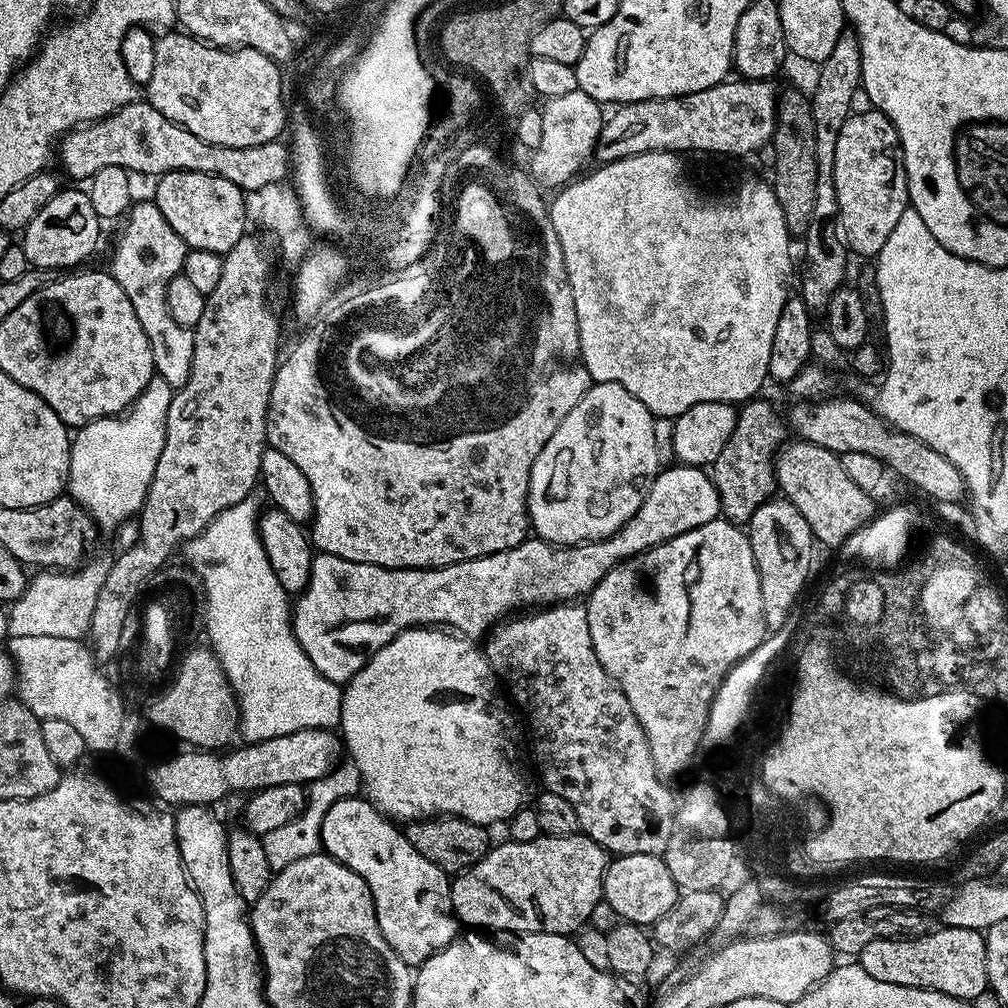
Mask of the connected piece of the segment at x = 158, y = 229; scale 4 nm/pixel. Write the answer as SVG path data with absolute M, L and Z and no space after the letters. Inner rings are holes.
M151 199L133 203L126 213L123 221L124 229L116 240L116 249L112 252L112 265L110 271L113 278L122 286L126 298L130 298L130 306L134 306L134 314L138 314L138 322L142 330L146 330L146 342L150 342L150 354L154 358L155 375L160 376L175 390L188 385L188 371L194 358L194 334L192 329L182 327L170 314L166 306L166 290L175 276L184 271L184 259L190 250L178 234L174 234L174 226L162 218L162 210Z

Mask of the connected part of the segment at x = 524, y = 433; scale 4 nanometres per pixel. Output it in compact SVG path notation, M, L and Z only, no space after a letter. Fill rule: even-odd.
M303 333L299 337L296 345L292 348L292 353L288 357L279 361L276 369L276 377L270 390L270 402L268 403L268 444L271 447L282 450L302 474L306 474L306 482L310 482L310 494L312 495L312 518L310 521L310 539L320 552L334 554L338 558L346 558L350 562L366 562L367 564L377 564L383 568L441 568L450 566L454 562L466 562L470 558L479 556L489 556L495 552L506 550L513 544L521 544L526 539L529 531L528 523L528 483L530 482L530 470L533 462L538 458L542 446L550 442L550 434L558 430L562 418L578 406L578 402L588 389L592 387L594 381L592 375L583 366L568 368L561 366L548 373L546 379L541 382L540 388L535 388L529 392L528 408L524 408L519 416L511 422L494 424L491 432L484 435L464 436L461 440L443 443L443 447L438 448L412 448L412 444L391 443L388 440L368 440L364 432L356 432L344 416L339 416L324 401L324 391L320 388L320 383L316 380L316 336L309 336Z

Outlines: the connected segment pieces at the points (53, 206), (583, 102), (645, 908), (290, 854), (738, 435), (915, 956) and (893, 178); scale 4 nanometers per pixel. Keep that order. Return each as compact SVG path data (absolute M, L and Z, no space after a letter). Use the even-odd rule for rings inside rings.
M87 191L61 192L34 217L22 233L22 246L26 250L29 265L36 270L72 270L80 264L96 248L100 240L102 221L94 214L94 206L90 202Z
M585 92L565 94L544 100L542 104L542 142L531 149L532 169L530 175L541 189L559 190L581 171L580 167L593 159L599 134L606 119L601 105Z
M630 854L616 856L604 875L604 898L617 911L619 919L629 924L651 926L670 906L674 906L678 889L663 856Z
M351 758L341 759L330 774L318 778L313 784L307 785L306 799L302 814L294 818L294 822L286 822L286 826L278 826L278 830L270 830L270 834L263 836L267 861L274 870L290 866L290 862L298 862L298 858L310 858L321 851L320 835L322 834L322 820L334 802L345 800L351 796L360 796L364 779L358 766Z
M753 398L739 405L734 422L734 434L730 434L726 446L722 446L722 454L718 454L718 458L710 466L712 481L720 495L723 519L741 526L747 525L758 506L773 499L777 491L774 461L776 453L786 440L786 424L781 413L779 416L772 409L770 401L760 399Z
M940 926L924 936L877 938L862 946L858 962L870 978L894 982L894 986L929 988L969 1002L989 991L984 932L974 928Z
M875 110L853 112L846 118L834 150L834 190L838 194L838 228L849 253L874 258L886 246L886 238L890 238L890 230L894 230L898 218L910 207L904 151L890 118Z

